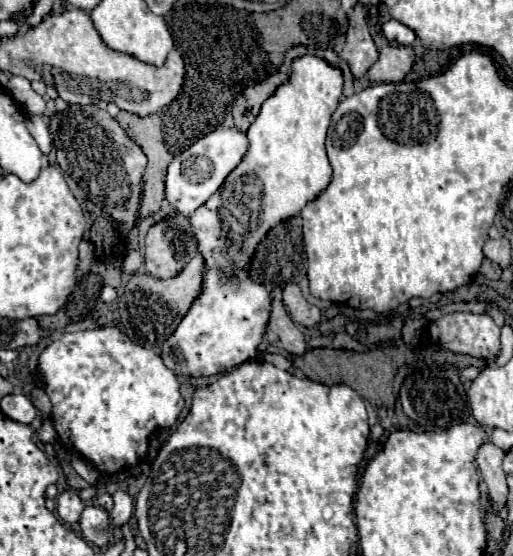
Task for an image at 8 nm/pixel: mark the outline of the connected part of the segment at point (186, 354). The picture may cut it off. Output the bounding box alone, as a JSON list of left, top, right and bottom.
[160,55,342,377]

